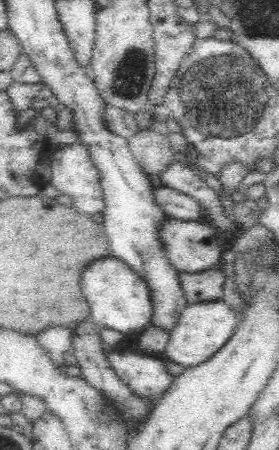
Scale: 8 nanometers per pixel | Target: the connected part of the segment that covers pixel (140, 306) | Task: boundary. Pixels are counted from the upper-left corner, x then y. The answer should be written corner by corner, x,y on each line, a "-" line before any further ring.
116,257
91,263
81,275
81,289
88,302
91,322
101,328
115,329
122,334
139,331
151,325
153,305
149,287
144,279

